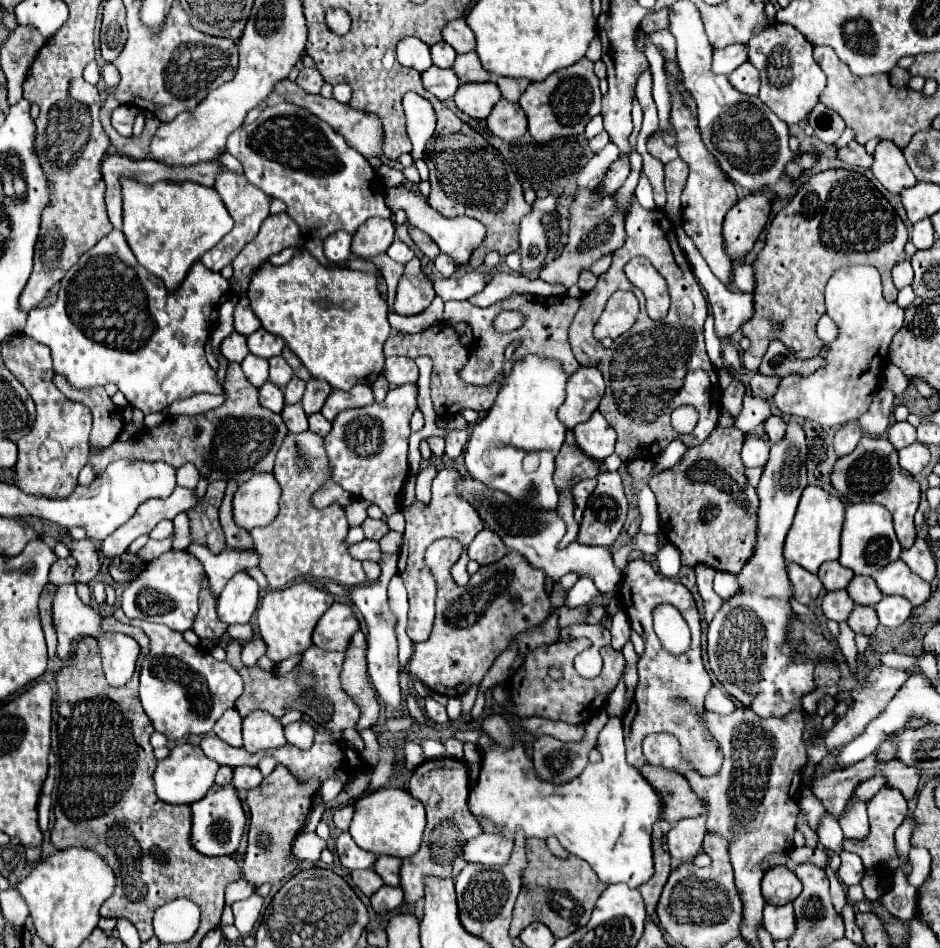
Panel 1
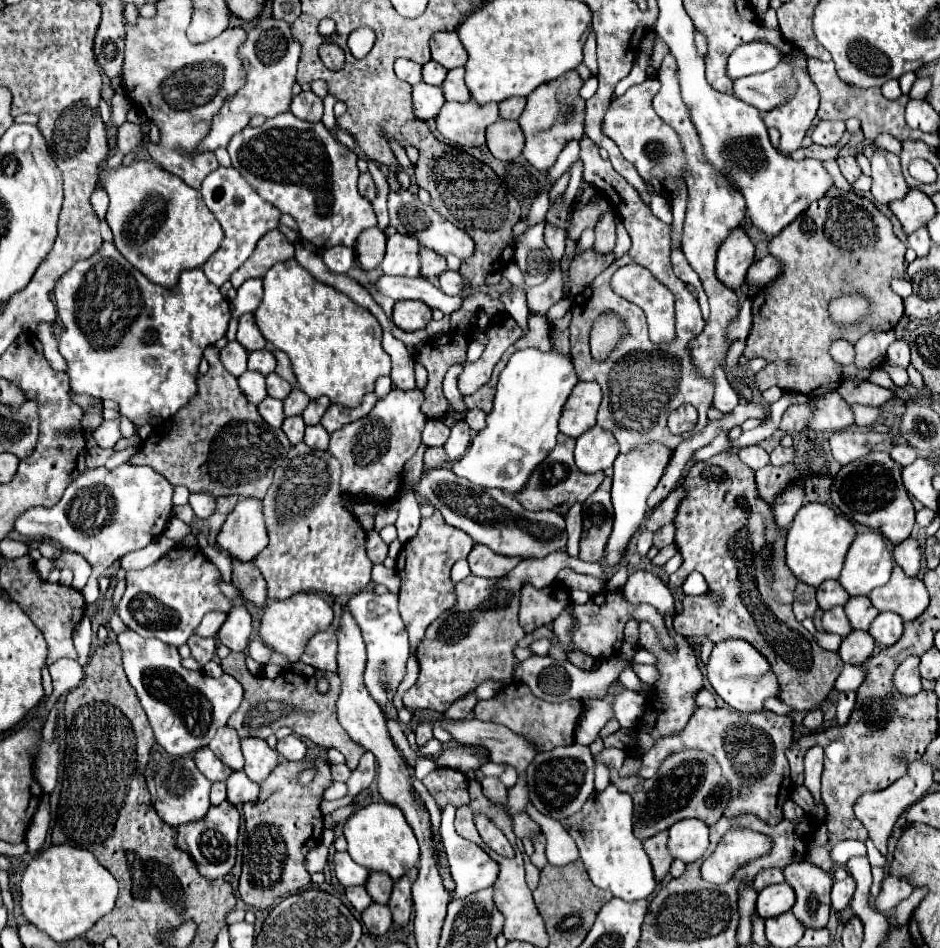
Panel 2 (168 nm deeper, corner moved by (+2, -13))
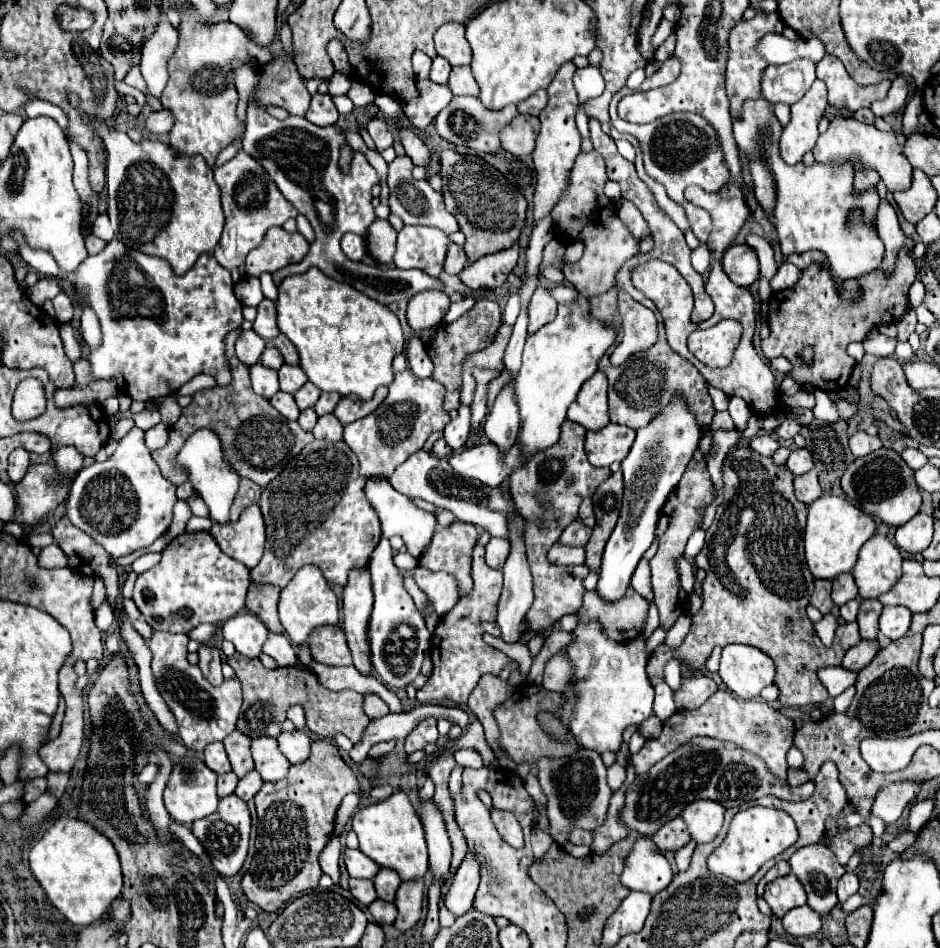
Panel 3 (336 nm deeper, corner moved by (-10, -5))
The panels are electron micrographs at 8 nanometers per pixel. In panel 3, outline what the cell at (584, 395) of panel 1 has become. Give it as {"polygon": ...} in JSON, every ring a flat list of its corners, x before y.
{"polygon":[[602,371,590,377,582,385,574,403,568,407,568,419,580,423,590,431,598,431,606,427,606,423,610,421,608,405,606,405,606,387,608,387,608,379]]}

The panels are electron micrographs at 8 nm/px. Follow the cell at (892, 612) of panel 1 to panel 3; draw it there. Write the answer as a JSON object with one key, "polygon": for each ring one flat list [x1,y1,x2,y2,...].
{"polygon":[[884,607,880,613,880,631,888,639,900,639,910,627,910,609,906,607]]}

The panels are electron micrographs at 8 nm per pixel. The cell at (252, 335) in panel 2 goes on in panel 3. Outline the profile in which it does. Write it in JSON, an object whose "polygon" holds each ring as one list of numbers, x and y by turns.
{"polygon":[[264,299,258,305,258,317,254,321,254,331,264,337,266,341,274,339,276,335,280,335,278,325,276,325,276,303,270,299]]}

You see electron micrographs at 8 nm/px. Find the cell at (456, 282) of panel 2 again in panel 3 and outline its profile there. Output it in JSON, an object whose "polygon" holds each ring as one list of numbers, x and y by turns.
{"polygon":[[514,243,514,247,494,253,494,255,486,255,482,259,478,259,476,263,470,263,462,273,460,279,466,287,472,290,480,289,496,289,500,287,508,273,514,269,518,261,518,243]]}

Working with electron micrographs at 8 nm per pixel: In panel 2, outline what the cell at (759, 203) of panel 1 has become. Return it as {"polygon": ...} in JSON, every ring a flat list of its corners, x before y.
{"polygon":[[744,227,732,229,722,241,716,259,716,275,726,287,738,289,744,283,748,267,754,263,754,245]]}

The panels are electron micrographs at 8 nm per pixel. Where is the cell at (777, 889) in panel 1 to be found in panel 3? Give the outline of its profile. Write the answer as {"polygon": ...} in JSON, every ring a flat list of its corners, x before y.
{"polygon":[[790,873,786,877,778,877,772,883,768,883,764,899,768,901,776,917,784,917,784,913,788,913,790,909,806,903,806,891,802,889,802,883]]}

